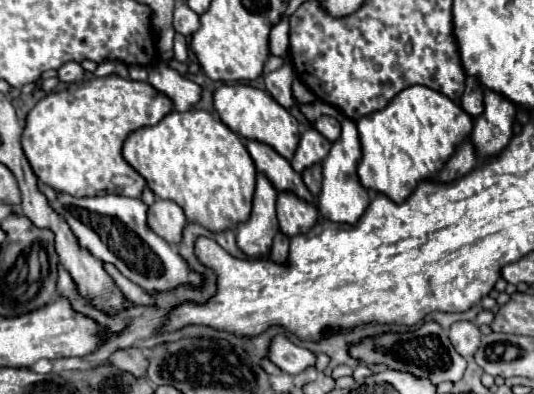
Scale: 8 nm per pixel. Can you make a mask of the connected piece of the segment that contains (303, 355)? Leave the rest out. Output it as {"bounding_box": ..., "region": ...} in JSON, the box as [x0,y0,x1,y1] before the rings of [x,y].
{"bounding_box":[269,335,315,375],"region":[[[277,335],[269,349],[269,359],[289,375],[297,375],[315,365],[315,355],[305,347],[297,347],[285,335]]]}

